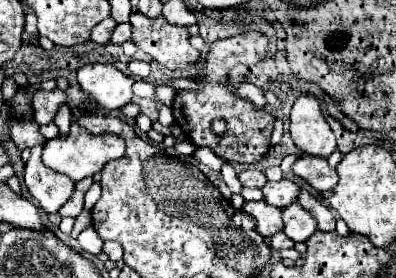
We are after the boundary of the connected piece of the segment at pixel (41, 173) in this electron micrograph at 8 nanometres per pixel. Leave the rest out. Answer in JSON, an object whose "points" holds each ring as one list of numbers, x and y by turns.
{"points":[[40,145,30,149,24,183,28,193,42,205,46,213,58,213,58,209,72,197,76,187,70,177,44,167,44,163,40,161]]}

